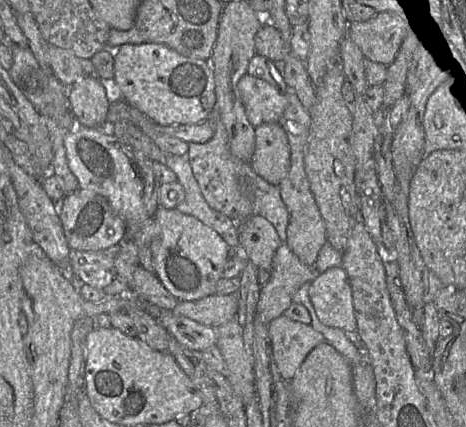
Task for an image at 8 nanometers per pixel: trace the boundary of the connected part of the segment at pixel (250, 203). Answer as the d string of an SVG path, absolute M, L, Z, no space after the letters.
M215 112L209 118L214 121L213 136L203 143L188 143L187 153L193 176L204 199L211 208L234 222L240 222L250 216L263 216L272 224L281 243L285 242L289 212L278 186L266 182L253 171L249 163L235 157L229 148L227 132L224 126L216 120Z

